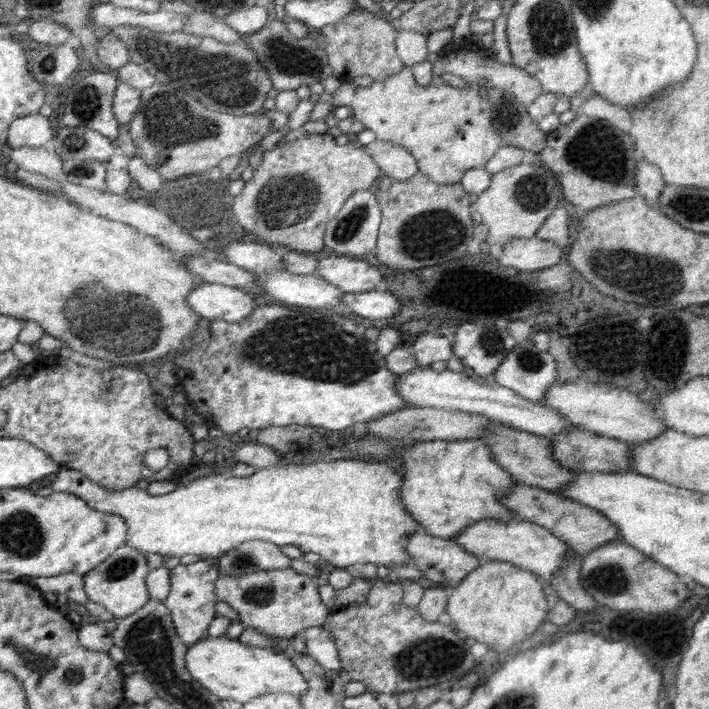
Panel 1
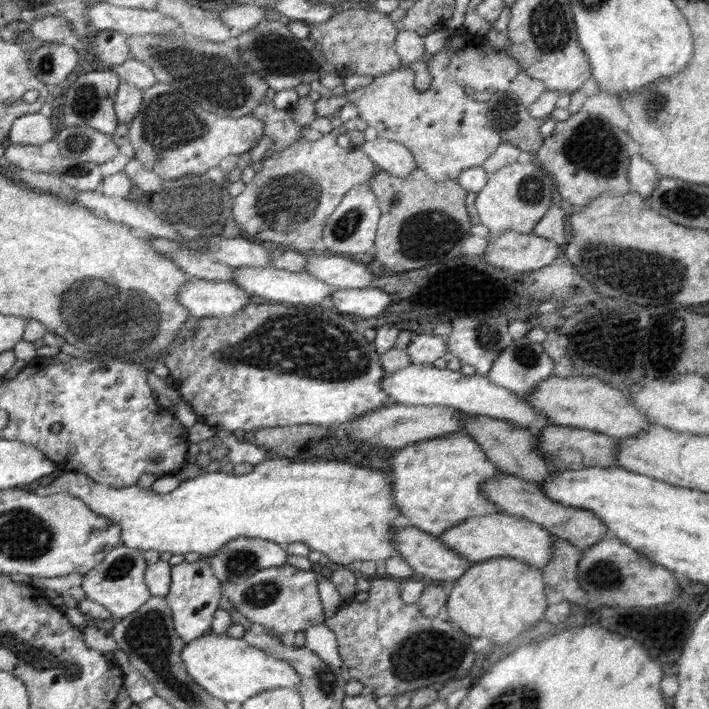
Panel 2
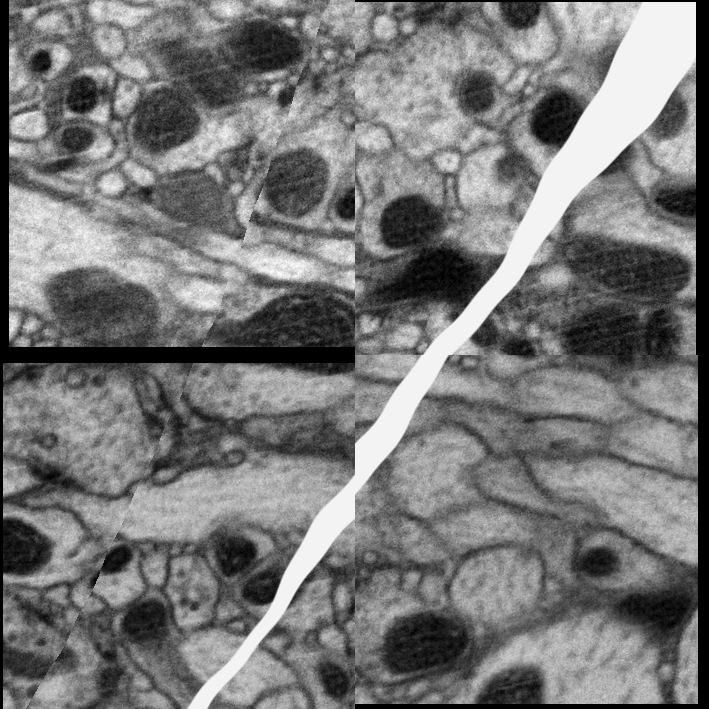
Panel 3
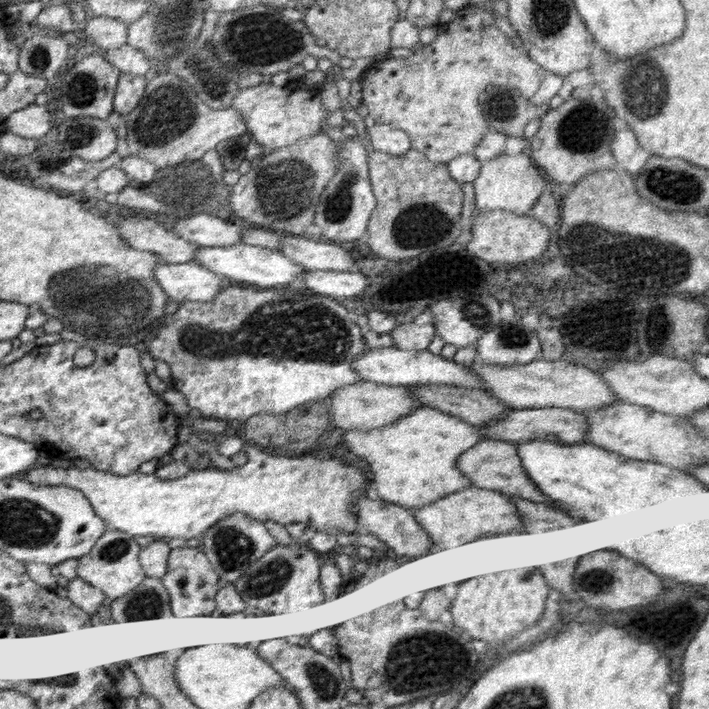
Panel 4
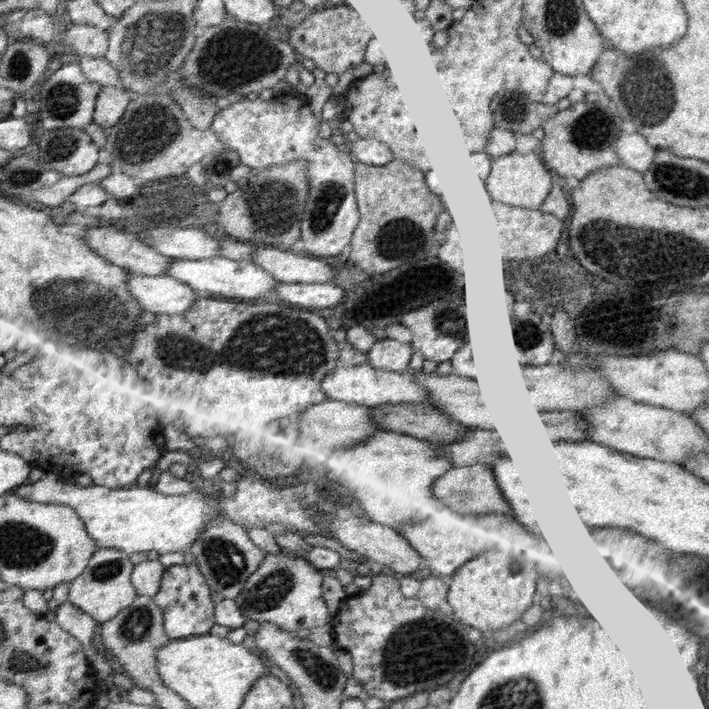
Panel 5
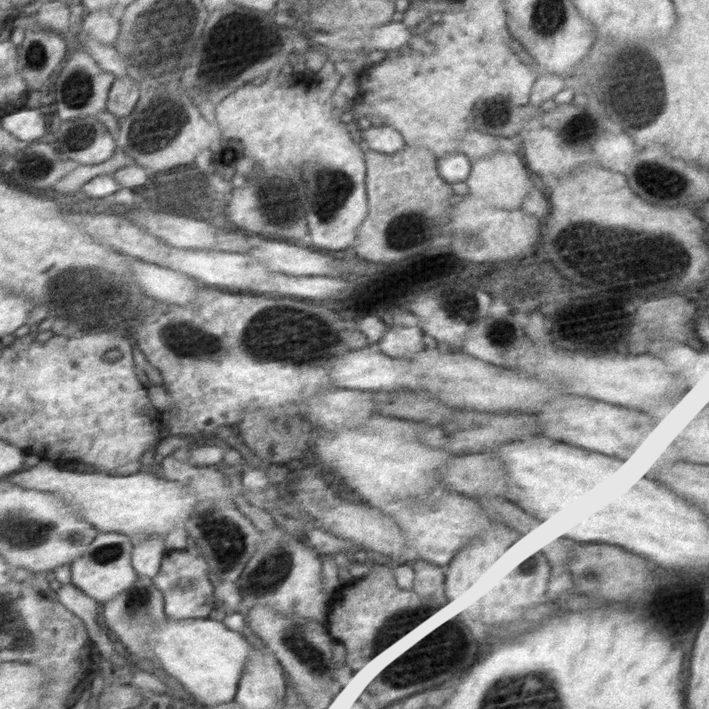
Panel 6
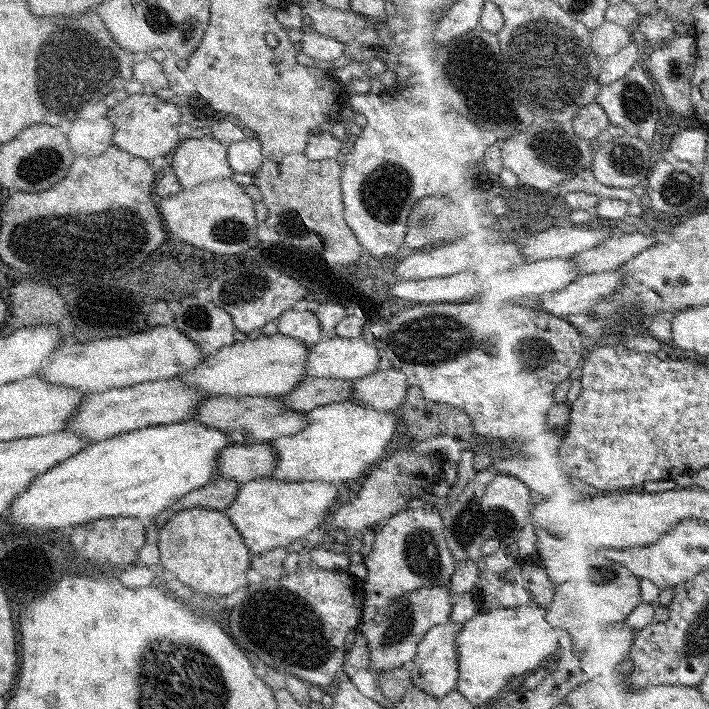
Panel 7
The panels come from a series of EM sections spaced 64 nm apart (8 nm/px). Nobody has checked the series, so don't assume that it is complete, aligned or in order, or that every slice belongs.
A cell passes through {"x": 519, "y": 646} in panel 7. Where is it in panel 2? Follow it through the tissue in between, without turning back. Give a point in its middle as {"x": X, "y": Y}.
{"x": 230, "y": 668}

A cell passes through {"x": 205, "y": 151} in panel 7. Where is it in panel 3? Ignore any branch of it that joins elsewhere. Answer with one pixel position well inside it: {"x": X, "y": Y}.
{"x": 492, "y": 177}

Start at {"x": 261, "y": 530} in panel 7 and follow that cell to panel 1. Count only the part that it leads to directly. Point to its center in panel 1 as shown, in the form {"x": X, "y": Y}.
{"x": 528, "y": 546}

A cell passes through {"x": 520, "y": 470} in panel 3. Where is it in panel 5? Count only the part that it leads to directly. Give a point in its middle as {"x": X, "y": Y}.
{"x": 475, "y": 488}

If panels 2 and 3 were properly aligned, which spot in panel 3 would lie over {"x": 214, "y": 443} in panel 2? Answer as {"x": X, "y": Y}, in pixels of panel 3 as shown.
{"x": 208, "y": 434}

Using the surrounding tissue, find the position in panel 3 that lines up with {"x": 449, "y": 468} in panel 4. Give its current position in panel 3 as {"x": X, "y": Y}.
{"x": 455, "y": 480}

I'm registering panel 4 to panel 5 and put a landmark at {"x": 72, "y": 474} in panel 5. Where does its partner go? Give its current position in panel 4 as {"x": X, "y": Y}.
{"x": 74, "y": 458}

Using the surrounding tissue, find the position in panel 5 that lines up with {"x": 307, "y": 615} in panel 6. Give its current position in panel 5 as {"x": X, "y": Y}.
{"x": 313, "y": 625}

